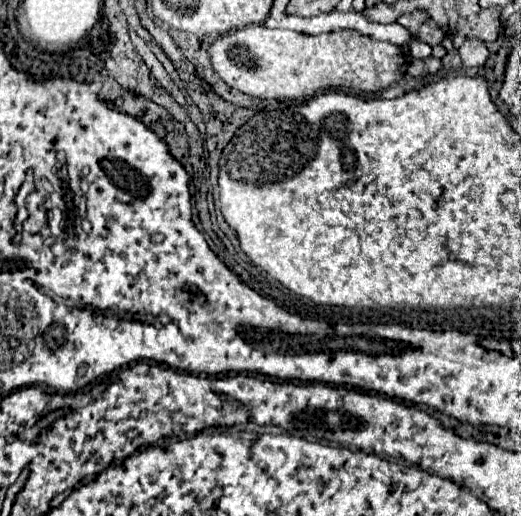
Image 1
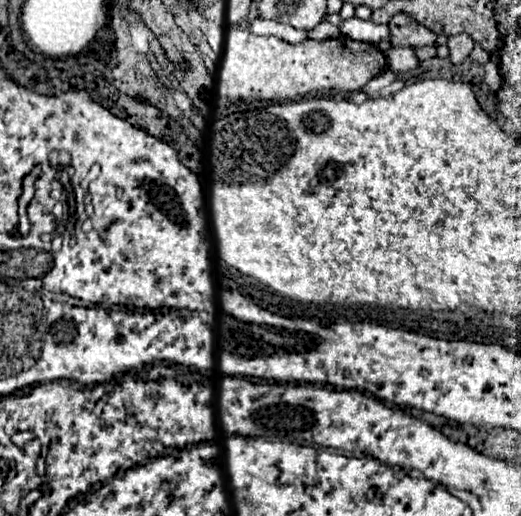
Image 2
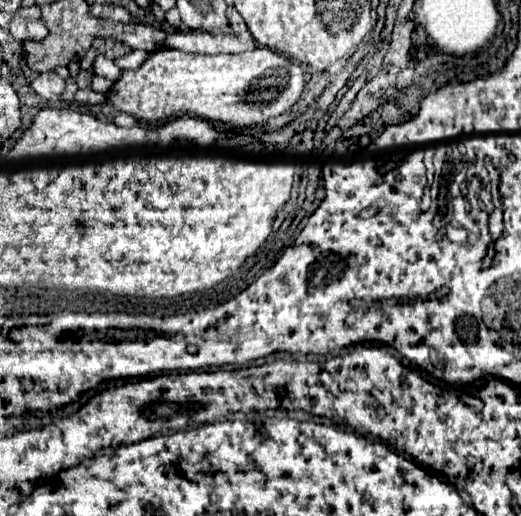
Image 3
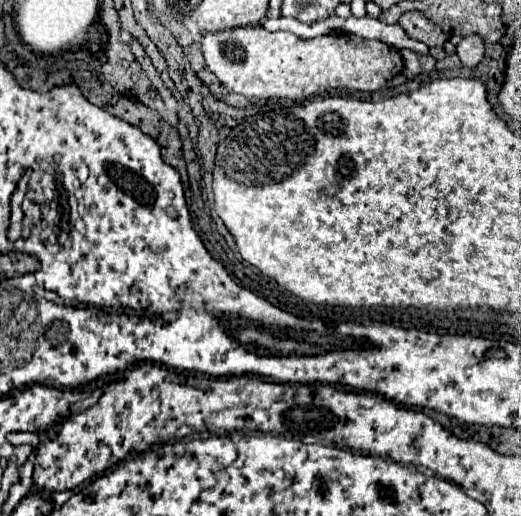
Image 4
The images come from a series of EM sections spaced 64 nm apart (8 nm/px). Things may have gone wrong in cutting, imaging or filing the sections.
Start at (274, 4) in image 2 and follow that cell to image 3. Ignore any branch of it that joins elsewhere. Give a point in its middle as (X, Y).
(202, 8)

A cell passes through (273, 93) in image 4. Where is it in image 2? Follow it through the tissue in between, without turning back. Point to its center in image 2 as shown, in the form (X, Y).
(233, 61)

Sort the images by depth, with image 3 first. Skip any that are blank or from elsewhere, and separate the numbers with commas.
3, 1, 4, 2

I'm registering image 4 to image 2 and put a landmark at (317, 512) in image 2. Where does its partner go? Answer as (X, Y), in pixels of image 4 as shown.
(330, 513)

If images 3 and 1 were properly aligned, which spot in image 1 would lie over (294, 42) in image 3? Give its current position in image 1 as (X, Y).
(228, 21)

